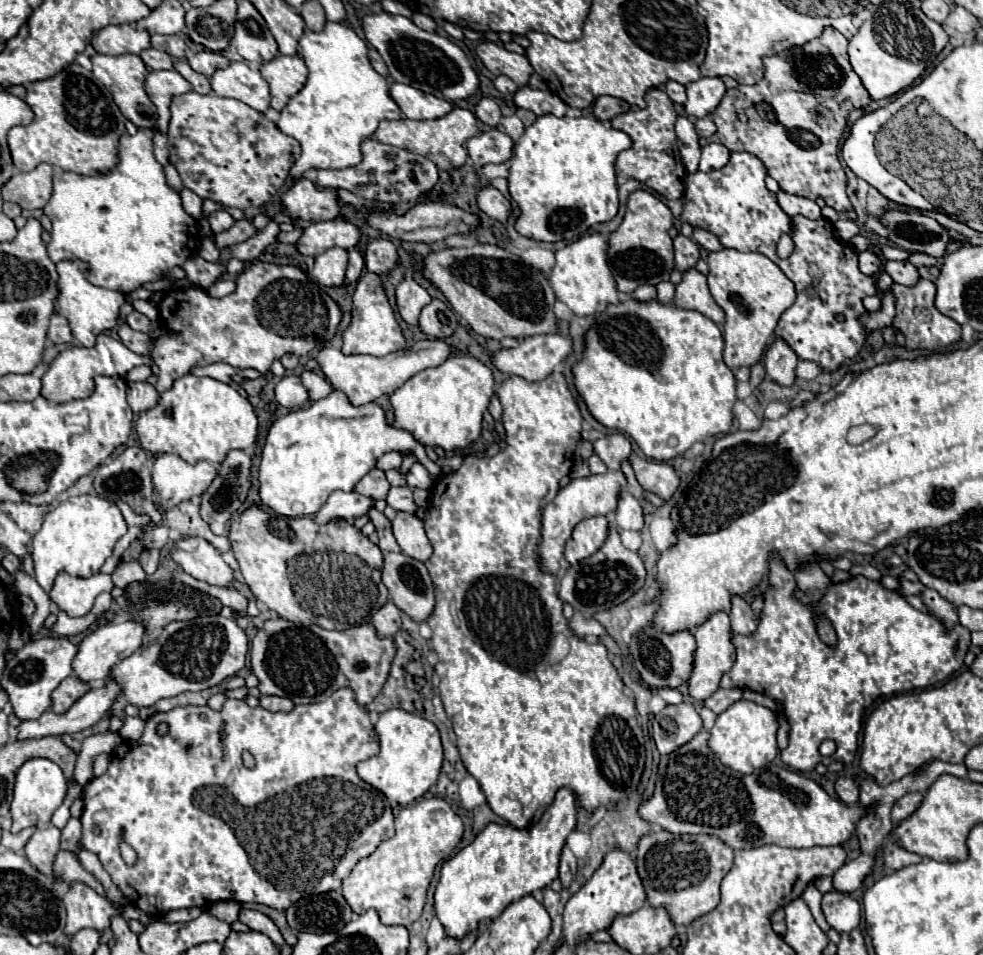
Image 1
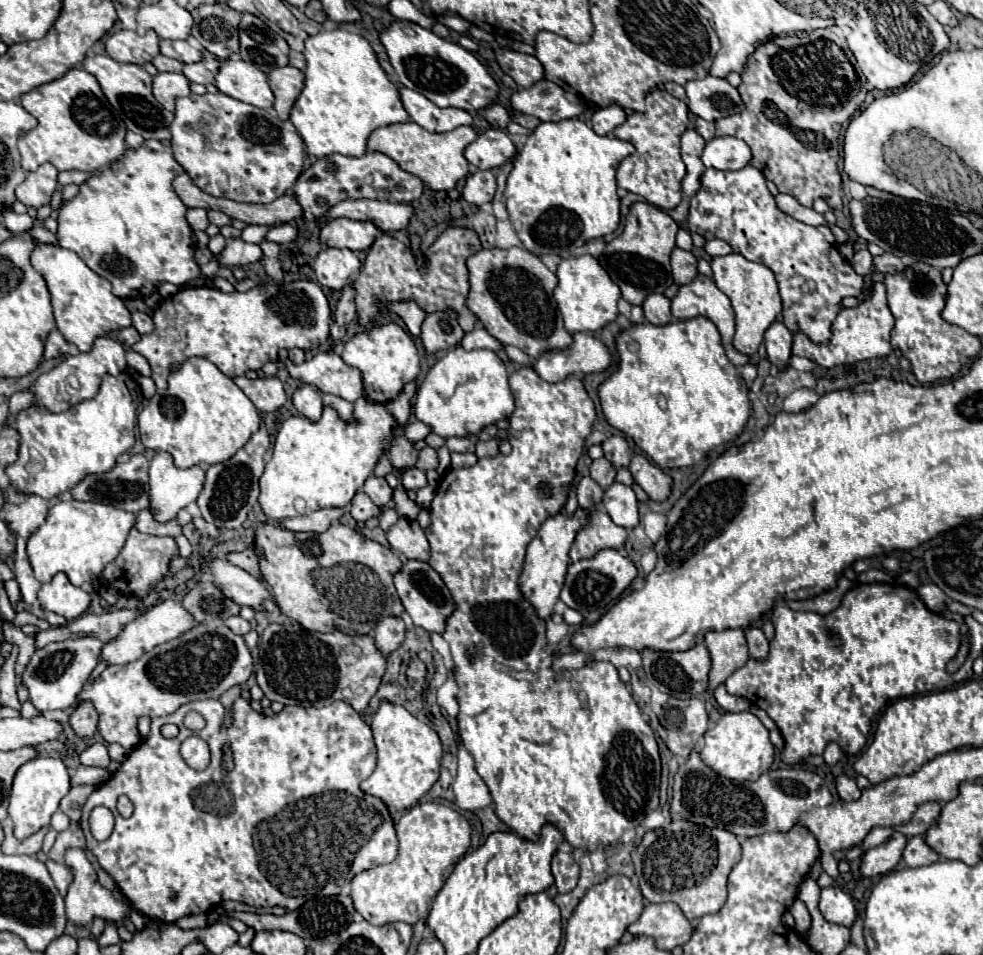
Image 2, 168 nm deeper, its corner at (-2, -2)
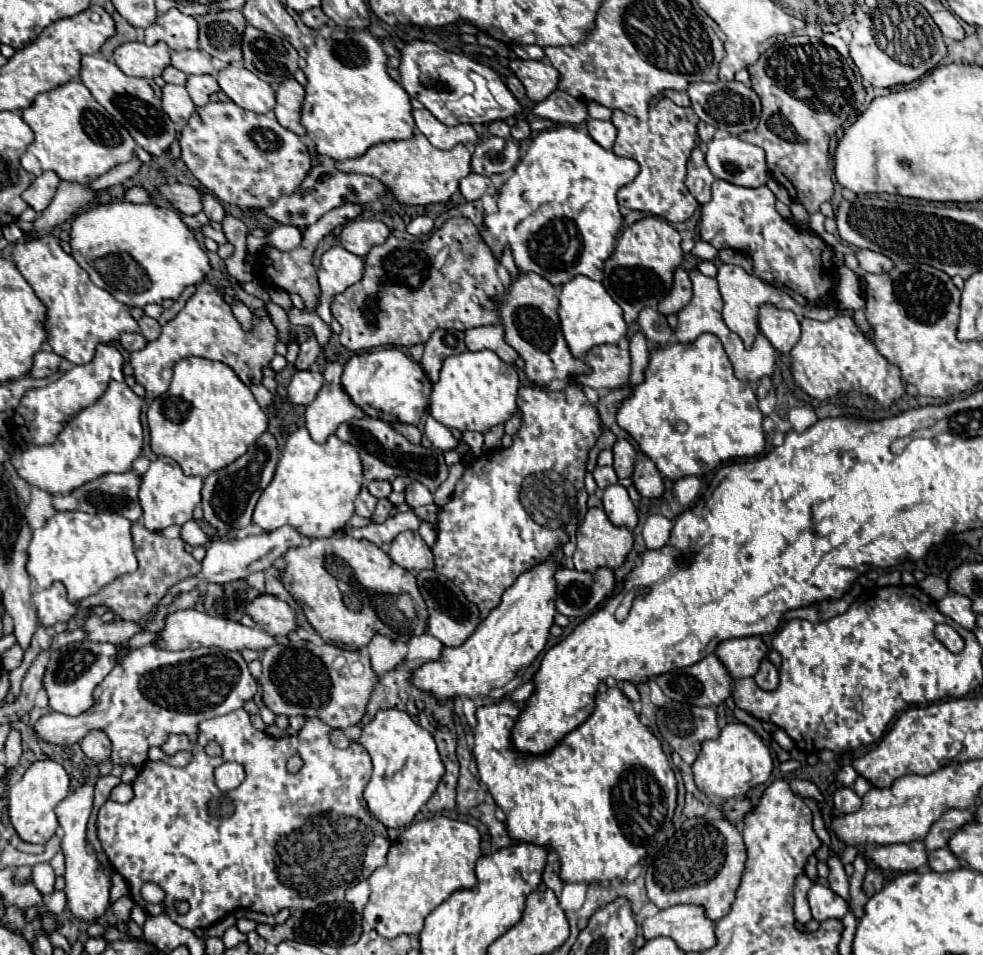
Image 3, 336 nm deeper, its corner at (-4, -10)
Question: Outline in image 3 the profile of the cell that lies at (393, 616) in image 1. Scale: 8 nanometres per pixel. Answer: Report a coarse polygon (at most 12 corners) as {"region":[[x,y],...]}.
{"region":[[376,634],[366,650],[378,676],[404,662],[408,646]]}

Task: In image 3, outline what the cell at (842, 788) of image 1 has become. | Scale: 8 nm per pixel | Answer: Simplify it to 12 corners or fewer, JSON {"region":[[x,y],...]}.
{"region":[[852,788],[834,794],[834,808],[852,814],[860,808],[860,798]]}

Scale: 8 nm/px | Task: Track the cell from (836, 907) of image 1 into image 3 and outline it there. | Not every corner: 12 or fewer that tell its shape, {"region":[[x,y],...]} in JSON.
{"region":[[818,882],[808,892],[816,922],[840,920],[848,912],[828,886]]}

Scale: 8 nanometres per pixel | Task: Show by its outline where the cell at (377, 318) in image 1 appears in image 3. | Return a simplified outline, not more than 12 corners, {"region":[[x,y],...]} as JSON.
{"region":[[398,348],[354,354],[342,388],[370,418],[418,426],[432,384]]}

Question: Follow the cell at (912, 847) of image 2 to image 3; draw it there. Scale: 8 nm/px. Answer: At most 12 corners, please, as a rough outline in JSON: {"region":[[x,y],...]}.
{"region":[[948,850],[930,852],[930,868],[936,872],[958,870],[962,862]]}

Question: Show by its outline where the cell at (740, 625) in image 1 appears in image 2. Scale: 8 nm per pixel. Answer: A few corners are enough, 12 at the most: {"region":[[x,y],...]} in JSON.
{"region":[[744,628],[752,658],[768,654],[768,638],[760,628]]}

